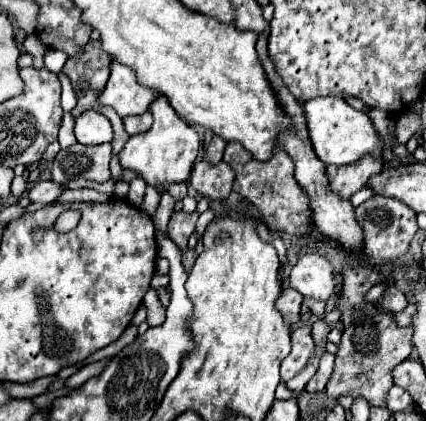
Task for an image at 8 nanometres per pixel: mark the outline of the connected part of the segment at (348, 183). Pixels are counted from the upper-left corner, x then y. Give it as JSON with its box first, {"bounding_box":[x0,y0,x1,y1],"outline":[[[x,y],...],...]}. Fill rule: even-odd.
{"bounding_box":[326,158,384,198],"outline":[[[360,158],[360,162],[352,162],[352,166],[328,166],[326,174],[330,178],[330,186],[342,198],[350,198],[362,186],[366,186],[368,178],[382,172],[384,158]]]}

